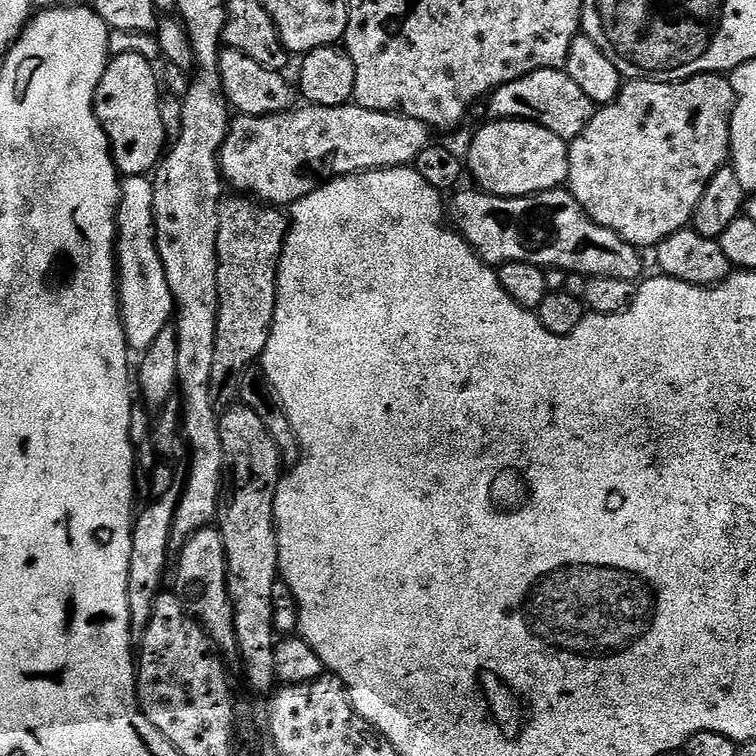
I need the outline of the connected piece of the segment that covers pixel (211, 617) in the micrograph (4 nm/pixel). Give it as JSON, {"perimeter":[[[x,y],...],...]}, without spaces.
{"perimeter":[[[209,526],[198,530],[183,548],[179,549],[180,561],[175,561],[175,591],[178,593],[192,617],[206,630],[217,652],[225,661],[235,661],[240,655],[234,634],[234,606],[230,602],[228,589],[228,567],[226,566],[226,546],[222,542],[219,527]]]}

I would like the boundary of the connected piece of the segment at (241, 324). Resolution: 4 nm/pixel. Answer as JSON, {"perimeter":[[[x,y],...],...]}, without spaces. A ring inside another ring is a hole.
{"perimeter":[[[232,194],[220,202],[218,222],[218,334],[214,346],[214,371],[210,398],[218,410],[227,410],[240,399],[240,383],[248,368],[263,357],[276,313],[276,279],[290,220],[279,207]]]}

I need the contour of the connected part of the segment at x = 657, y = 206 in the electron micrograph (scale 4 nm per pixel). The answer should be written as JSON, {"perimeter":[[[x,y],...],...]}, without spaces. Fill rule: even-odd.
{"perimeter":[[[707,72],[705,76],[691,76],[688,80],[677,80],[669,82],[667,80],[628,80],[621,87],[620,93],[615,100],[609,104],[597,107],[592,116],[590,126],[578,134],[576,140],[568,144],[568,183],[566,185],[573,198],[580,203],[582,210],[598,226],[606,226],[606,230],[614,230],[628,244],[633,244],[637,250],[655,249],[657,244],[661,244],[670,234],[680,232],[692,223],[692,216],[696,213],[698,202],[714,174],[720,168],[729,163],[730,149],[730,126],[732,125],[732,108],[736,104],[736,95],[732,89],[731,79],[727,75]]]}

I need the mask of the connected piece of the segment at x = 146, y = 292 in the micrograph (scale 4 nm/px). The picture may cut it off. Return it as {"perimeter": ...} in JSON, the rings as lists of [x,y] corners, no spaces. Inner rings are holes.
{"perimeter":[[[128,178],[120,185],[120,210],[118,213],[118,239],[116,241],[116,255],[118,257],[118,287],[120,290],[120,316],[124,320],[124,333],[128,339],[129,349],[133,353],[142,354],[154,342],[154,338],[158,338],[158,334],[162,334],[162,330],[169,327],[170,321],[174,316],[174,305],[172,295],[170,294],[170,286],[166,282],[166,270],[162,266],[162,258],[158,254],[158,246],[156,245],[156,223],[154,222],[154,190],[152,189],[152,181],[148,178]]]}

